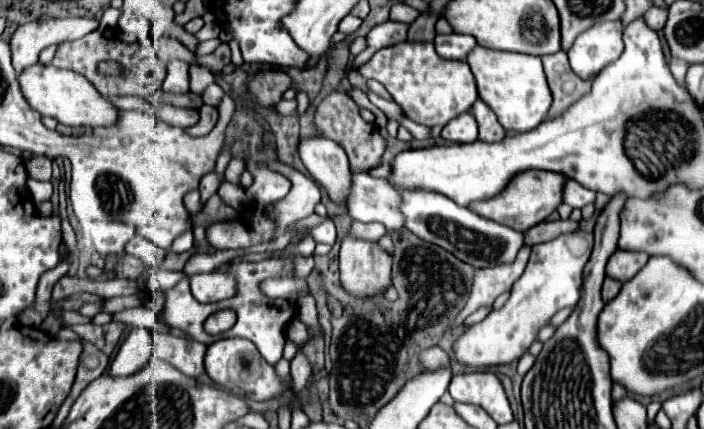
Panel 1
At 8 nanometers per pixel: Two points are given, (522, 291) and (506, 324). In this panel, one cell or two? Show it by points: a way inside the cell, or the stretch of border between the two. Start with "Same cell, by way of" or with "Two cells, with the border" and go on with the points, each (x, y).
Same cell, by way of (512, 308)

